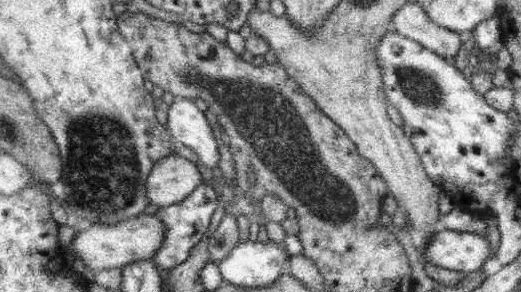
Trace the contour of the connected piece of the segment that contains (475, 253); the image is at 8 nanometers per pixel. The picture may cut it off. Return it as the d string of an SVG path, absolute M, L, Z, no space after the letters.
M437 231L428 242L425 260L447 270L473 272L483 268L490 256L490 244L483 233Z

